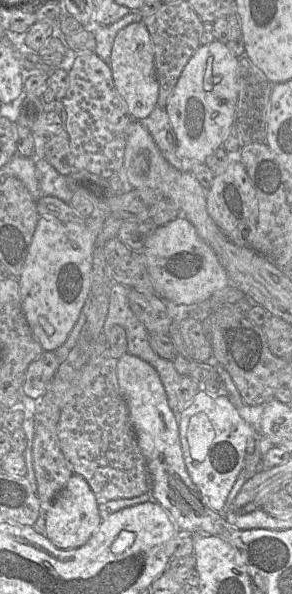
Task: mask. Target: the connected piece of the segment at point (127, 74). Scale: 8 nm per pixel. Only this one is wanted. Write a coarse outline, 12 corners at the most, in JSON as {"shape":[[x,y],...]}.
{"shape":[[143,22],[121,29],[113,81],[134,120],[157,106],[151,36]]}

